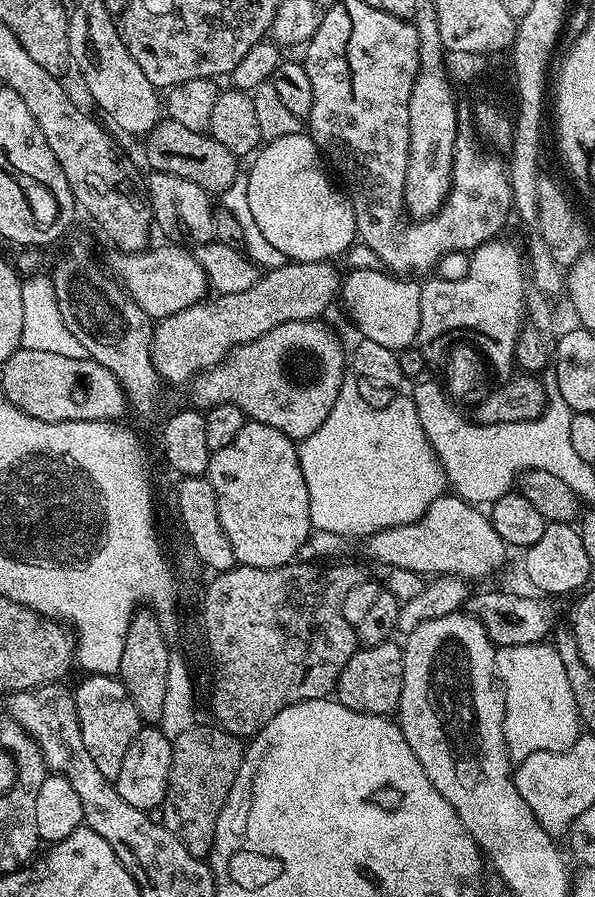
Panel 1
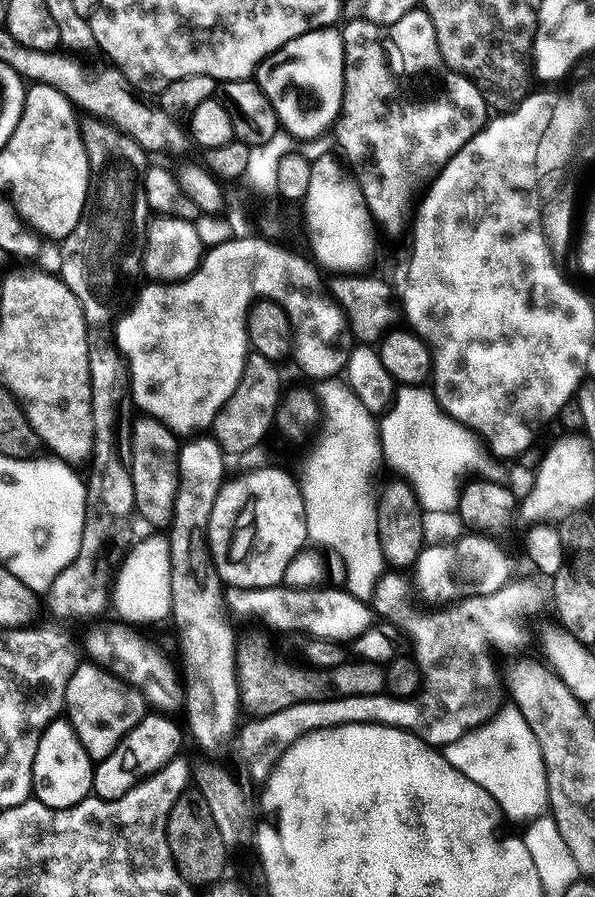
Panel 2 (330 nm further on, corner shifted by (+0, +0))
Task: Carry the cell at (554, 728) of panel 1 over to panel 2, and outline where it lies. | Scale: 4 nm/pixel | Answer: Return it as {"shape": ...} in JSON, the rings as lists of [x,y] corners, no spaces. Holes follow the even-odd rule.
{"shape":[[[514,706],[507,707],[501,707],[480,727],[462,734],[462,738],[443,745],[442,751],[454,770],[462,770],[470,782],[478,782],[498,802],[509,821],[527,822],[549,811],[546,766],[534,730],[526,726],[526,718],[522,718],[520,711]]]}

